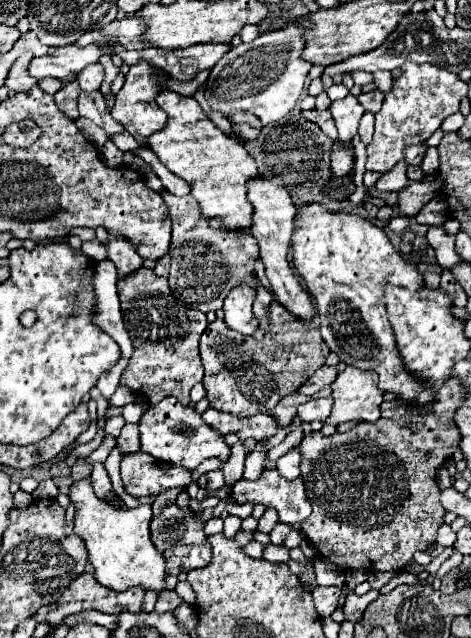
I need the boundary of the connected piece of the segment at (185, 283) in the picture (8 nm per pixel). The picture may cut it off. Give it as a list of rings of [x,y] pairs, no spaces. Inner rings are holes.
[[[163,192],[163,200],[173,220],[169,284],[173,294],[183,304],[201,312],[219,310],[223,308],[223,300],[235,286],[243,282],[255,286],[255,260],[259,258],[259,248],[257,240],[249,232],[227,232],[223,228],[211,228],[199,212],[199,204],[191,194],[177,198],[169,192]]]

